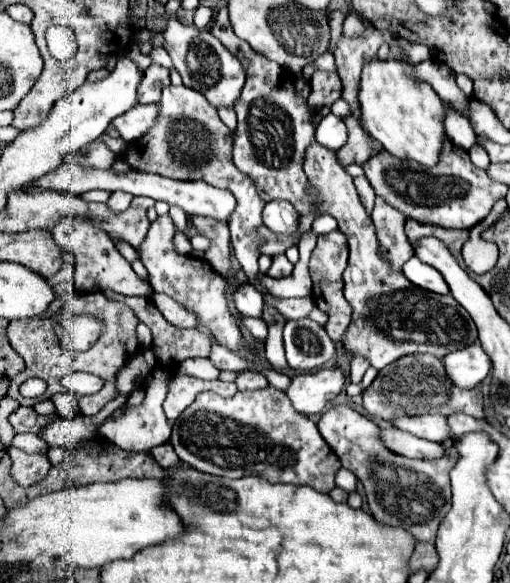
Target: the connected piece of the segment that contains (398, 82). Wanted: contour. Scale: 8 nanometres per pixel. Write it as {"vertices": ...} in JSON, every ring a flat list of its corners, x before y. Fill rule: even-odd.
{"vertices":[[371,59,363,67,359,83,359,103,363,129,375,141,379,141,385,151,389,151,397,159,411,159,427,167,435,167,439,163,443,143,447,139,443,125,447,107,429,83,415,81,409,75,409,67,405,63,399,63,395,59]]}

